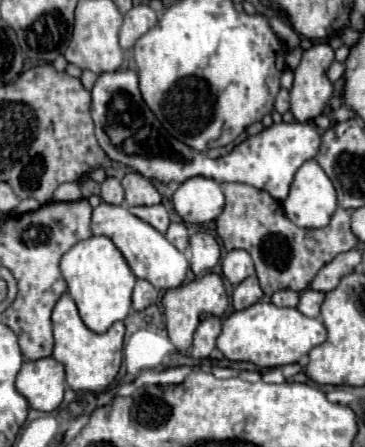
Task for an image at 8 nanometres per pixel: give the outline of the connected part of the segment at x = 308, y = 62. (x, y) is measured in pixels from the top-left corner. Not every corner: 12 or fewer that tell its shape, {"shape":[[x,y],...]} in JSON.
{"shape":[[316,43],[294,69],[290,111],[312,121],[332,97],[334,49]]}

